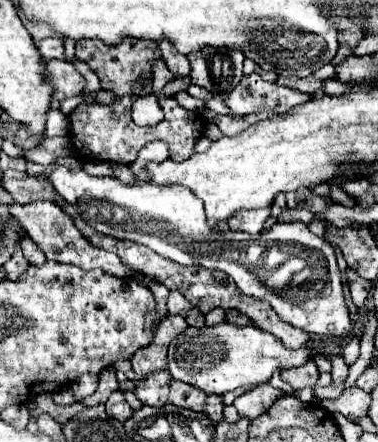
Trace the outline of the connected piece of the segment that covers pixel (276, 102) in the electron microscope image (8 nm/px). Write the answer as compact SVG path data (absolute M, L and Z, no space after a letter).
M258 74L242 76L238 90L224 96L226 106L234 114L250 114L256 110L276 110L278 114L288 112L290 108L308 102L310 96L286 86L264 82Z

